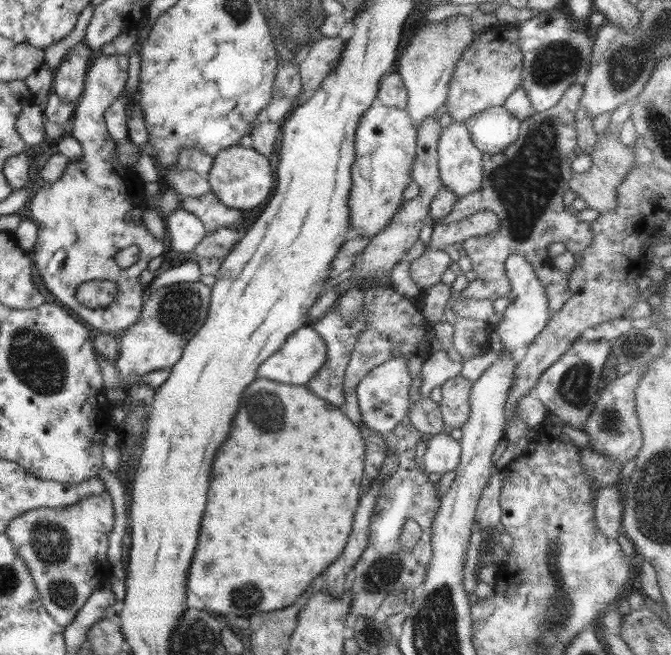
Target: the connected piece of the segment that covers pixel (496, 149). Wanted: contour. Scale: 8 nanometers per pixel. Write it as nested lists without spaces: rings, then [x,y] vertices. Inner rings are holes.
[[[504,105],[487,108],[465,120],[474,146],[483,153],[499,153],[510,146],[518,138],[522,123]]]

